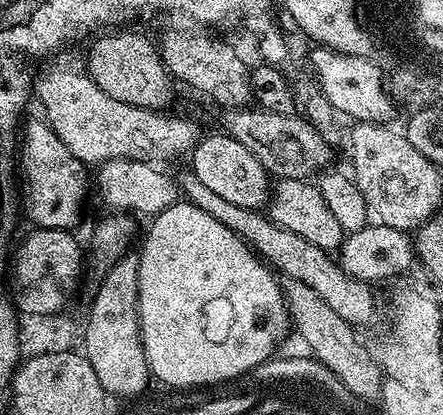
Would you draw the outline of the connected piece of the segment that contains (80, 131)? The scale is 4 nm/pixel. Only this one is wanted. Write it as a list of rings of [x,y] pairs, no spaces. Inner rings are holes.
[[[59,66],[48,74],[38,75],[37,102],[43,105],[45,121],[61,144],[84,164],[102,164],[114,158],[150,160],[163,164],[166,158],[190,155],[204,137],[197,123],[189,118],[170,118],[170,113],[137,108],[121,100],[113,100],[109,92],[101,92],[86,72],[78,74],[67,66]]]

